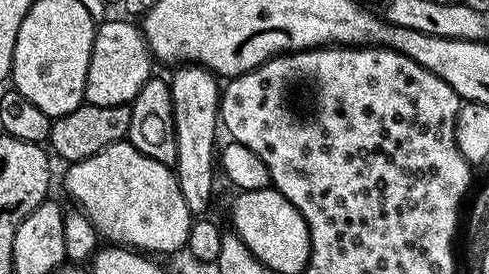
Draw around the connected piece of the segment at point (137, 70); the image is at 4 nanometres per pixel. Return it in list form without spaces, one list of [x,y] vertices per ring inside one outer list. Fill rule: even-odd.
[[[129,19],[106,20],[94,29],[92,54],[88,62],[85,103],[96,106],[130,104],[144,82],[151,79],[152,57],[142,29]]]

